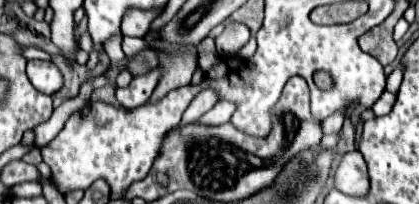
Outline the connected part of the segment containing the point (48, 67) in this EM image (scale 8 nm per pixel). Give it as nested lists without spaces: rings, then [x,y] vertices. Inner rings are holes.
[[[29,61],[27,77],[33,83],[33,87],[45,95],[53,95],[63,85],[61,71],[51,61]]]

